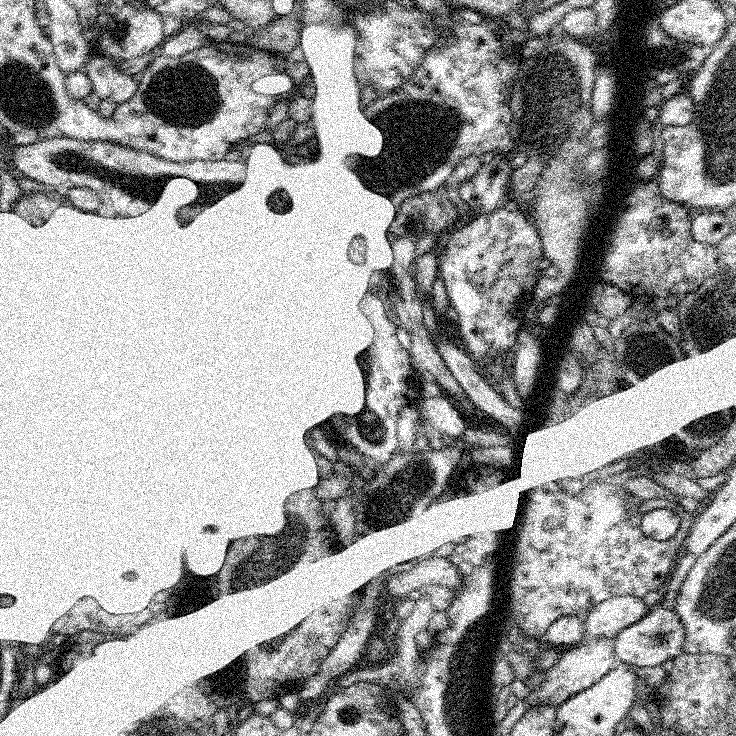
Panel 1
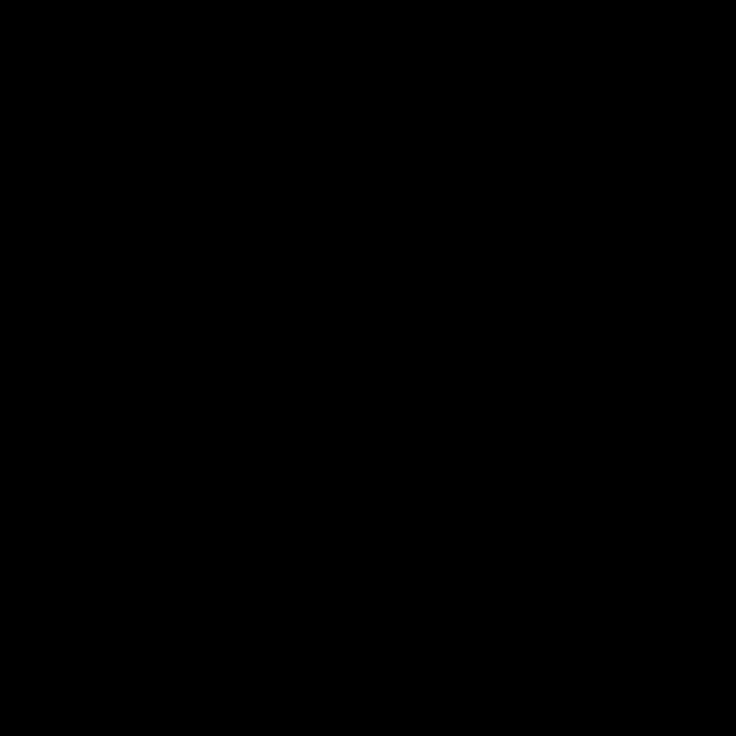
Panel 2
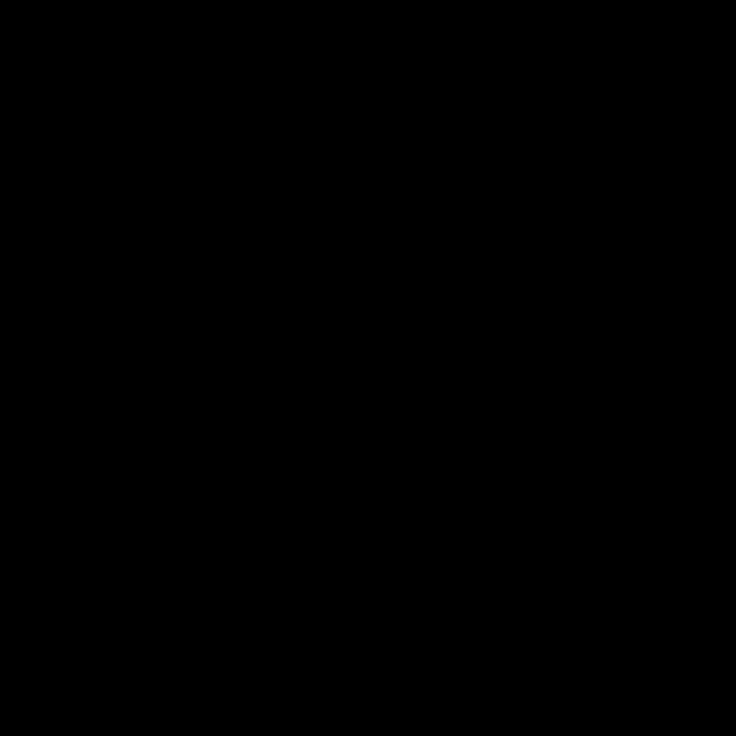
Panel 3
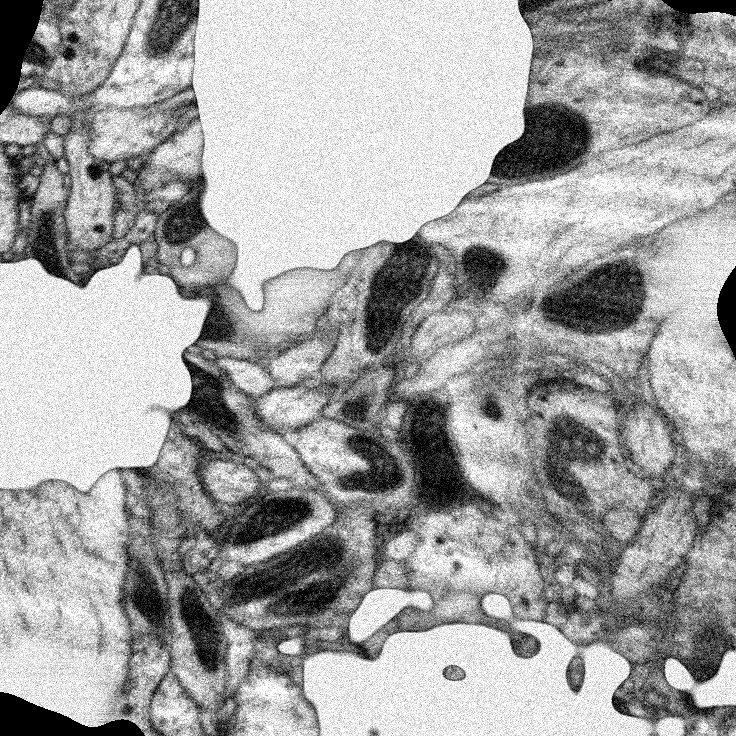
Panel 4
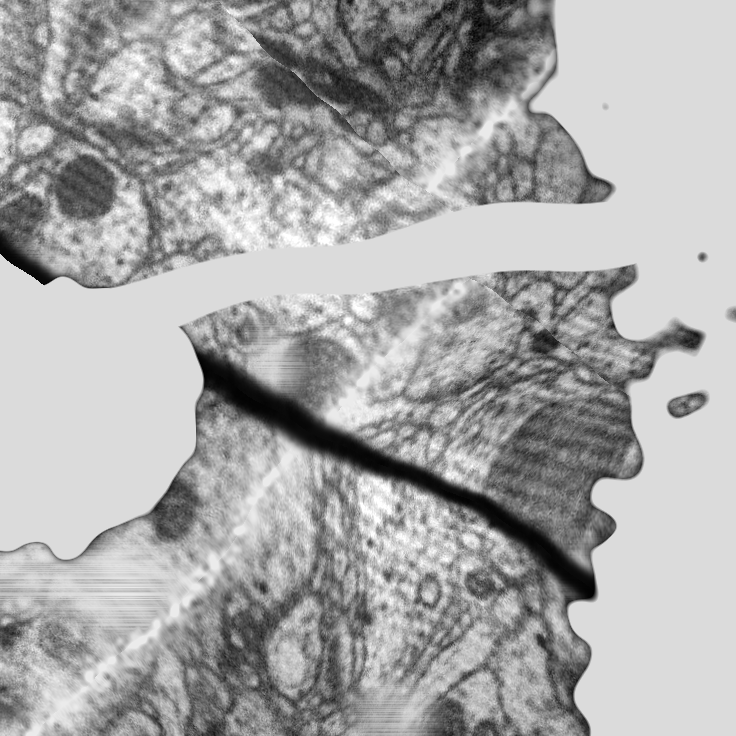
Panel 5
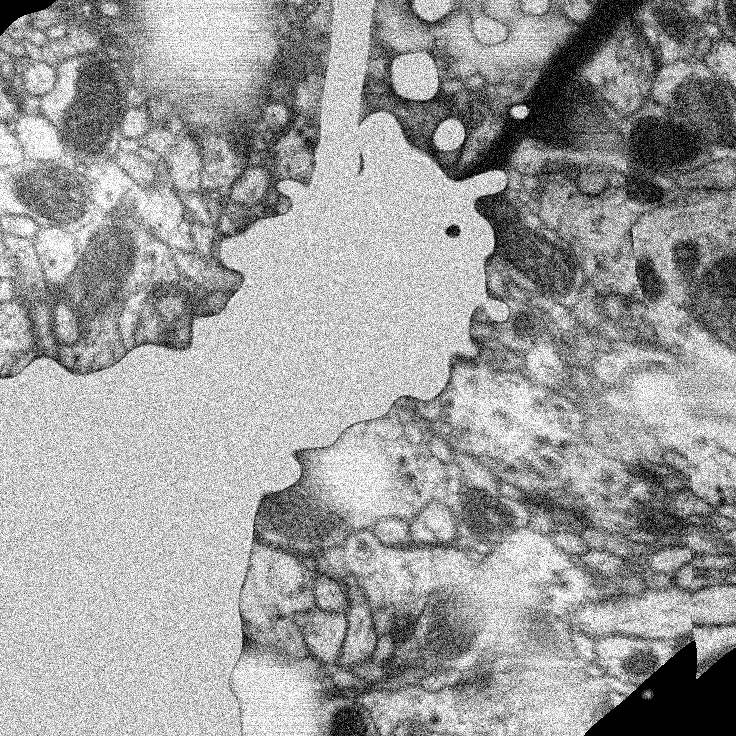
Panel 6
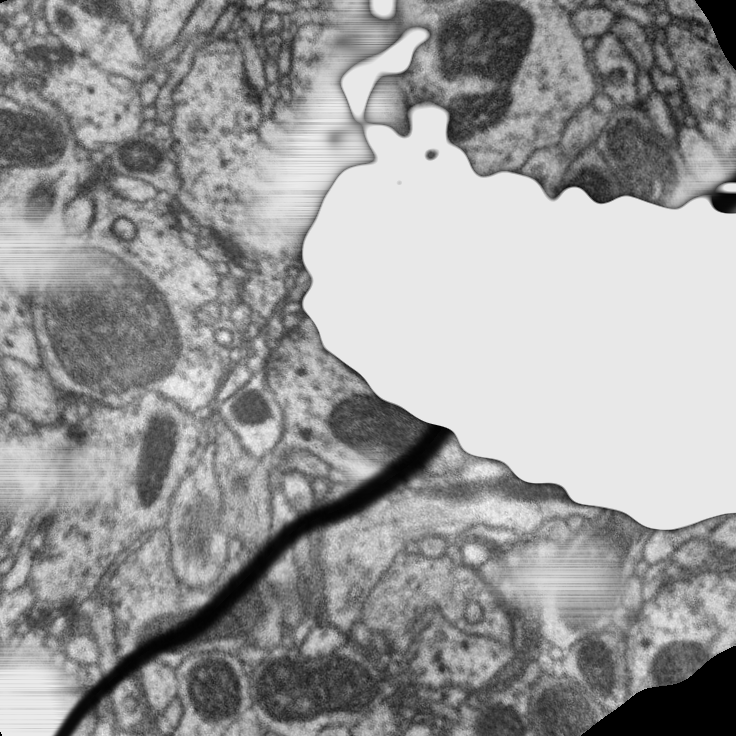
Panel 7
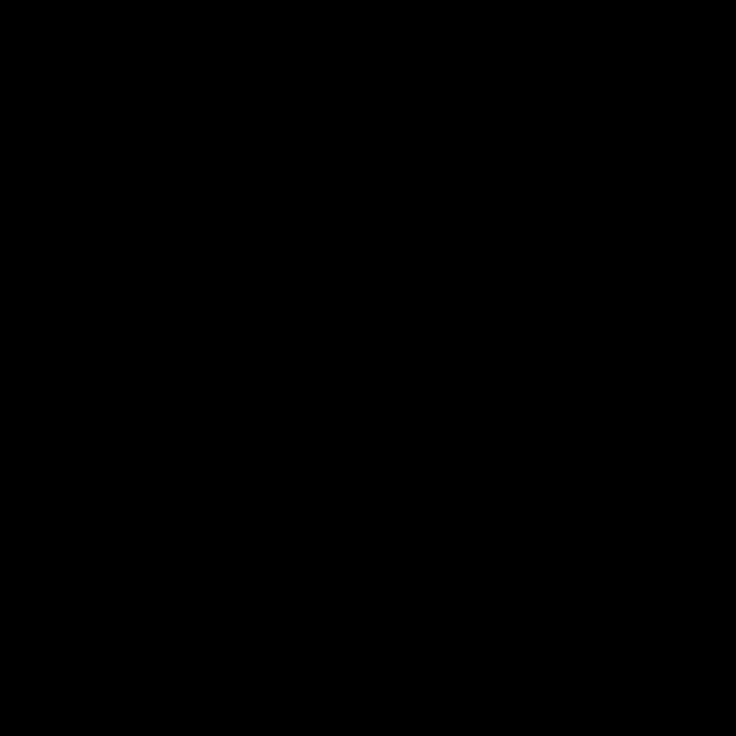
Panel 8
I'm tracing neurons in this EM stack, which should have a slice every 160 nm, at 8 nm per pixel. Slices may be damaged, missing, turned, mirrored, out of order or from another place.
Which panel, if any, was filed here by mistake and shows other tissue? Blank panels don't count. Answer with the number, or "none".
4

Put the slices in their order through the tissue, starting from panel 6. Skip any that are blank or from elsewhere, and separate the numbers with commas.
6, 7, 5, 1

